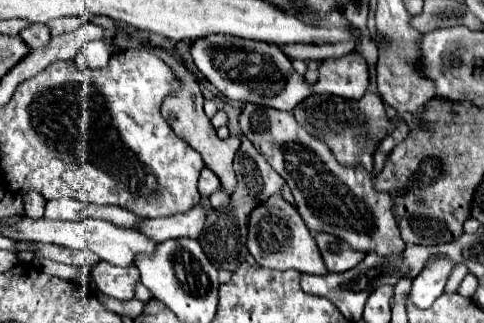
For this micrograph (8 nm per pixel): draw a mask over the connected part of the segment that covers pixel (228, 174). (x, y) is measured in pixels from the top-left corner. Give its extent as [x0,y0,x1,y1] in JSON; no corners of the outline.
[150,49,240,195]

